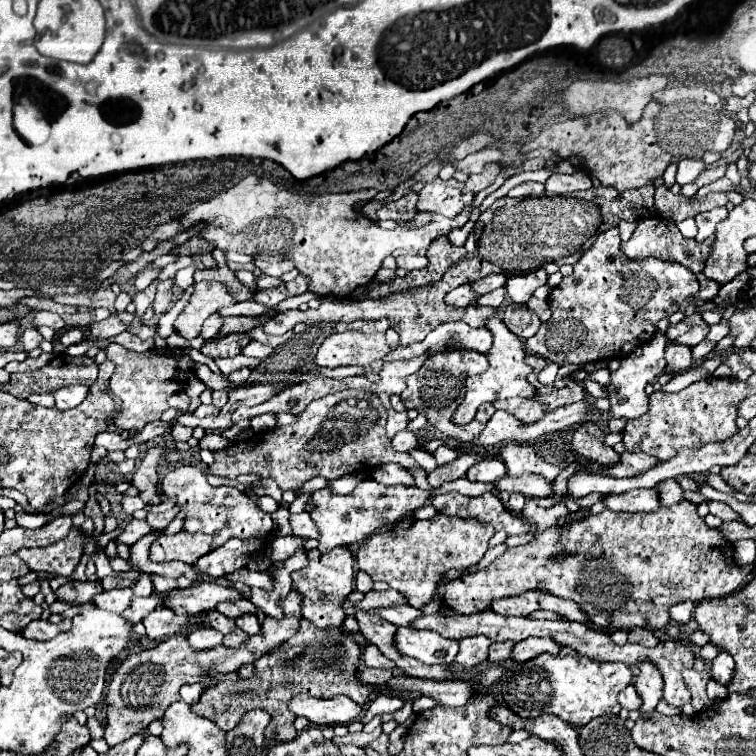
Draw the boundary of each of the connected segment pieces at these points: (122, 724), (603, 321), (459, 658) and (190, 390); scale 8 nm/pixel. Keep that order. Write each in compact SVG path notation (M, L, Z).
M290 591L288 597L284 597L280 601L280 605L282 605L286 617L282 621L278 621L274 617L266 617L266 621L262 623L262 633L260 635L252 635L240 647L220 645L220 647L214 647L214 649L196 651L196 649L192 649L188 645L186 637L174 635L174 637L162 641L160 645L156 645L154 649L146 649L146 651L136 653L136 655L128 655L122 661L122 665L118 667L118 671L114 673L114 677L112 677L110 685L108 685L108 695L106 695L108 719L106 719L106 727L104 727L106 743L112 747L112 745L122 743L128 737L144 731L154 719L162 717L164 711L174 701L180 699L178 689L184 683L198 683L202 679L202 673L210 675L212 671L216 671L216 673L238 671L238 667L242 667L246 663L254 663L268 649L272 649L278 643L290 639L298 631L298 627L300 627L298 623L302 619L300 595L296 591Z
M618 227L602 231L596 235L590 249L586 249L580 259L574 263L572 277L564 277L558 287L552 289L548 297L548 305L552 317L540 325L538 333L526 339L526 351L540 355L552 363L564 365L586 365L600 359L616 359L632 353L638 345L648 343L652 335L656 335L656 325L664 317L678 311L680 303L698 293L698 279L692 271L684 269L680 263L662 261L662 259L644 259L644 263L630 261L620 247Z
M484 635L460 639L458 643L460 643L460 651L458 651L458 655L456 655L454 661L460 663L462 667L474 667L474 665L486 661L490 641Z
M192 375L190 379L188 379L188 383L186 383L186 393L188 393L188 397L192 399L190 401L190 413L200 405L200 393L206 389L206 385L204 385L204 381L202 379L198 379L196 375Z

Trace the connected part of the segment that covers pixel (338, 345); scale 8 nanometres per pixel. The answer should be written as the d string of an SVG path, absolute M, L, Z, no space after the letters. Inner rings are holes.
M346 331L330 335L316 353L318 367L342 367L342 365L370 365L384 359L388 345L382 333L364 335L360 331Z

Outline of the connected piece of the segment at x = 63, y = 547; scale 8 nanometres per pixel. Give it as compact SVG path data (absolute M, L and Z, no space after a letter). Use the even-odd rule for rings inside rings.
M72 527L68 539L64 537L62 541L48 545L48 547L22 549L18 551L18 555L28 563L30 571L70 577L76 565L80 563L82 545L84 545L84 533Z

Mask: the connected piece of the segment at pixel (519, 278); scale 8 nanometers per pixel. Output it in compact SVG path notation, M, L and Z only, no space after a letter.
M544 269L520 273L520 275L510 275L506 281L506 291L514 303L524 305L532 297L534 289L544 285L546 279L548 279L548 273Z

